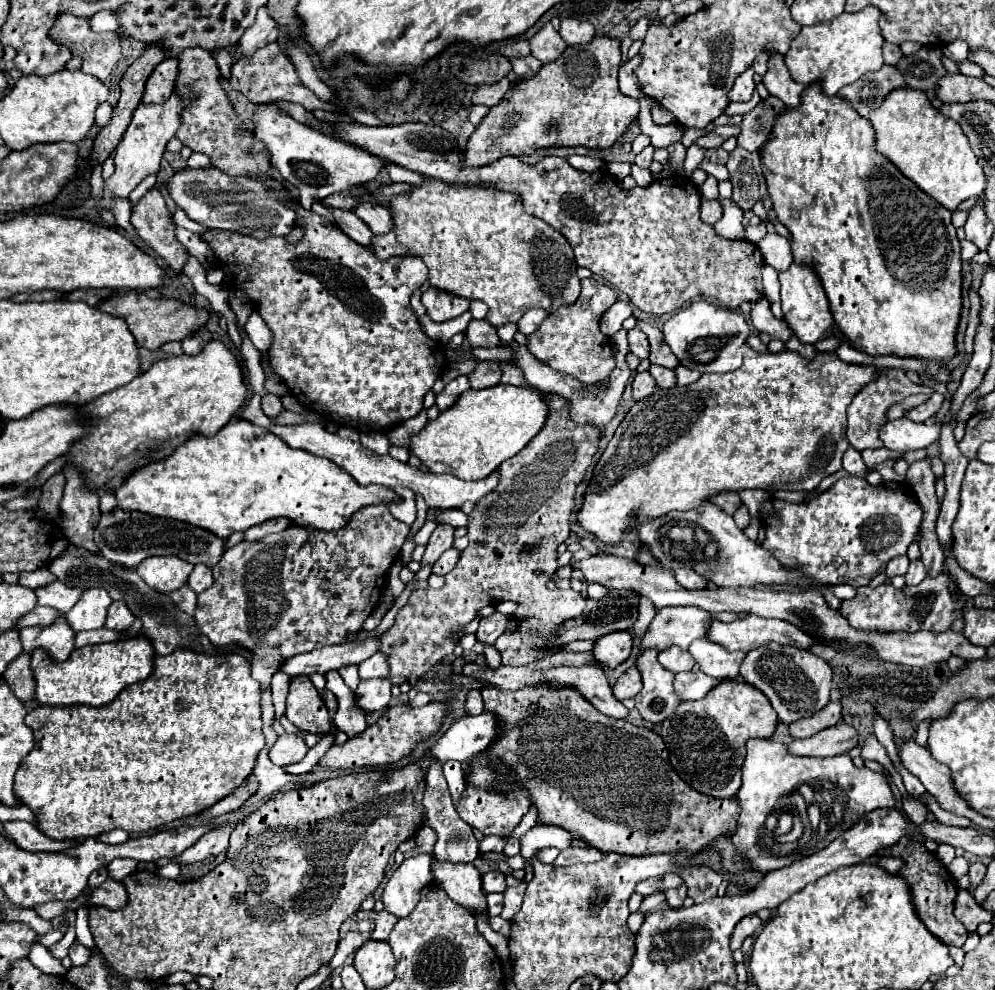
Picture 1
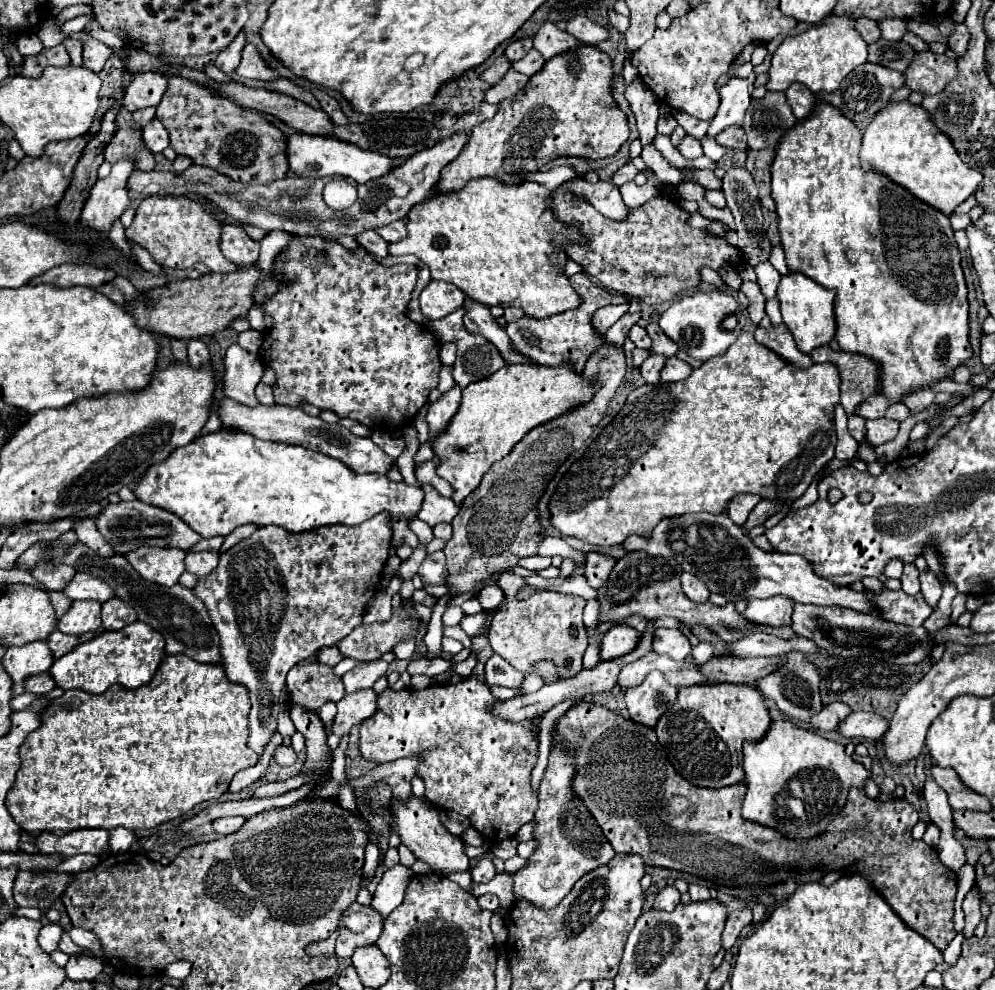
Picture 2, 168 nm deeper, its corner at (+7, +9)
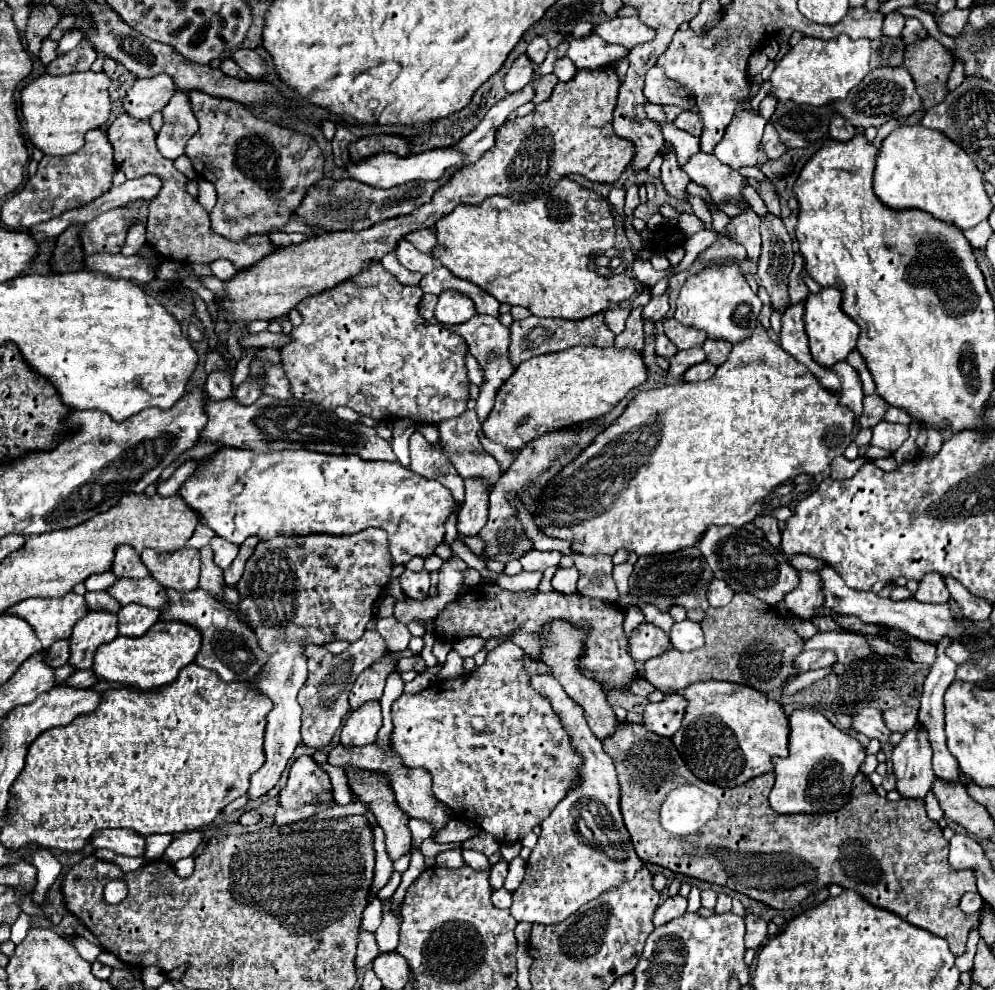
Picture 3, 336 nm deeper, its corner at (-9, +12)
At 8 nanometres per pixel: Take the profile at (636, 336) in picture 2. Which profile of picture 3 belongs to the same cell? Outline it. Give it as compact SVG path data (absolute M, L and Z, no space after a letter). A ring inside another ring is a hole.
M664 334L656 336L656 356L672 358L672 354L676 354L676 352L678 352L678 348Z

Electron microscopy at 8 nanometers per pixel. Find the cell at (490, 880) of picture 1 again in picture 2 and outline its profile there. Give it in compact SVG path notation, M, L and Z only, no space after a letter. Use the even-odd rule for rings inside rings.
M484 857L484 859L480 859L476 863L476 867L470 873L472 873L474 883L488 883L496 875L496 867L494 867L494 863L490 859Z

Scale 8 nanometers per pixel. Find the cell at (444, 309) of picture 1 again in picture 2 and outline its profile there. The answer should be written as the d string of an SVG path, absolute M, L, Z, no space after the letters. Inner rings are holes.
M430 281L428 287L420 293L420 309L422 315L428 319L442 319L448 313L456 311L458 307L464 305L466 295L448 283L442 281Z

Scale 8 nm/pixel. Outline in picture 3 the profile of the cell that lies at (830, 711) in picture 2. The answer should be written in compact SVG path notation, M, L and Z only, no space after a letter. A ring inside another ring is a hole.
M864 708L860 714L854 716L854 730L866 734L868 738L876 738L880 742L890 742L890 730L884 724L882 712L876 708Z

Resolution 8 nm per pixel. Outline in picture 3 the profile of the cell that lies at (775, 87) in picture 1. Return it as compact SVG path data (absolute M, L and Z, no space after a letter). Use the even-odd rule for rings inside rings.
M836 116L832 122L830 122L830 138L832 140L838 140L838 142L848 142L850 138L856 136L856 128L844 120L842 116Z

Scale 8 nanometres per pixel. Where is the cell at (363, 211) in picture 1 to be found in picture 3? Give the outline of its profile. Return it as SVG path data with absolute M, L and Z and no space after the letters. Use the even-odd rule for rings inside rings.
M418 230L418 232L412 232L406 236L406 240L410 244L414 244L420 252L432 256L432 248L438 246L438 240L436 240L436 234L432 230Z

